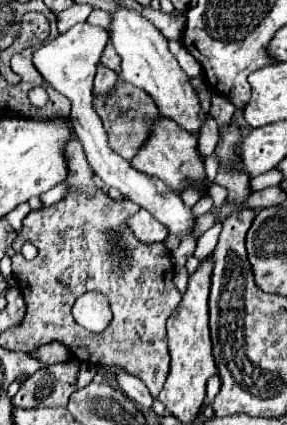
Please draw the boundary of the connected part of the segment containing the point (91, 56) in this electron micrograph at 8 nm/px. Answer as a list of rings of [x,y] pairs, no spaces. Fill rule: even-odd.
[[[88,22],[76,24],[70,30],[66,30],[64,34],[60,34],[58,38],[54,38],[52,42],[48,42],[46,46],[38,48],[34,52],[34,66],[54,90],[64,94],[72,102],[70,116],[74,120],[76,136],[84,146],[84,154],[86,154],[88,164],[92,166],[94,174],[98,174],[108,188],[120,190],[128,200],[140,204],[156,220],[160,220],[164,226],[168,226],[168,230],[172,234],[180,236],[182,242],[180,242],[178,250],[174,252],[174,260],[176,260],[174,264],[184,266],[186,258],[192,256],[194,248],[196,248],[196,238],[190,236],[190,228],[194,224],[194,216],[192,216],[190,208],[184,206],[182,198],[176,192],[172,192],[168,186],[164,186],[162,180],[146,176],[146,174],[134,170],[128,160],[120,158],[120,154],[116,154],[108,146],[108,134],[106,134],[106,130],[104,130],[104,126],[100,122],[100,116],[96,114],[94,106],[92,106],[92,82],[94,82],[96,66],[100,64],[100,54],[104,52],[104,46],[108,44],[108,38],[110,36],[108,36],[106,28],[92,26]]]

